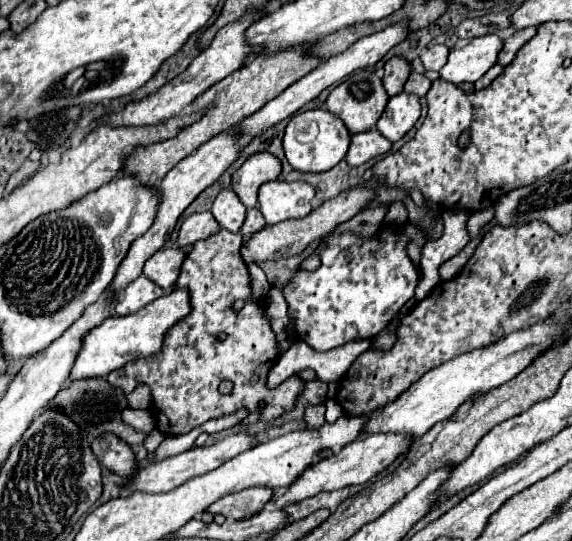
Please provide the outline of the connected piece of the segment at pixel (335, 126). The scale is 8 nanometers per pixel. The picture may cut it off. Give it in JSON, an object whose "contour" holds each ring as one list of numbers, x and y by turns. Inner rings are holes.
{"contour":[[315,108,315,110,299,112,289,120,289,124,285,128,283,148,285,148,285,156,287,156,289,164,293,166,293,170,325,172,343,160,343,156,349,148,349,138,351,136,341,120,337,120,325,108]]}

